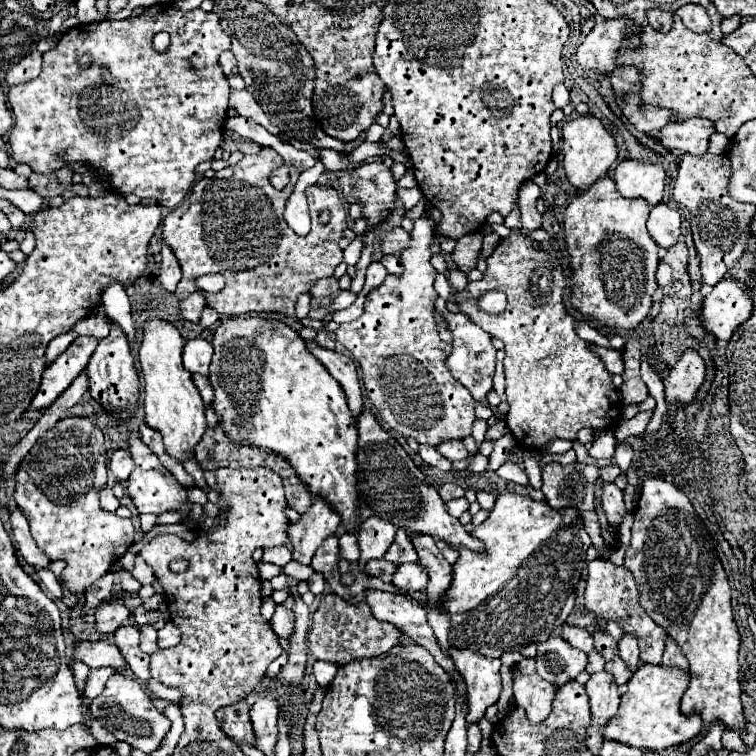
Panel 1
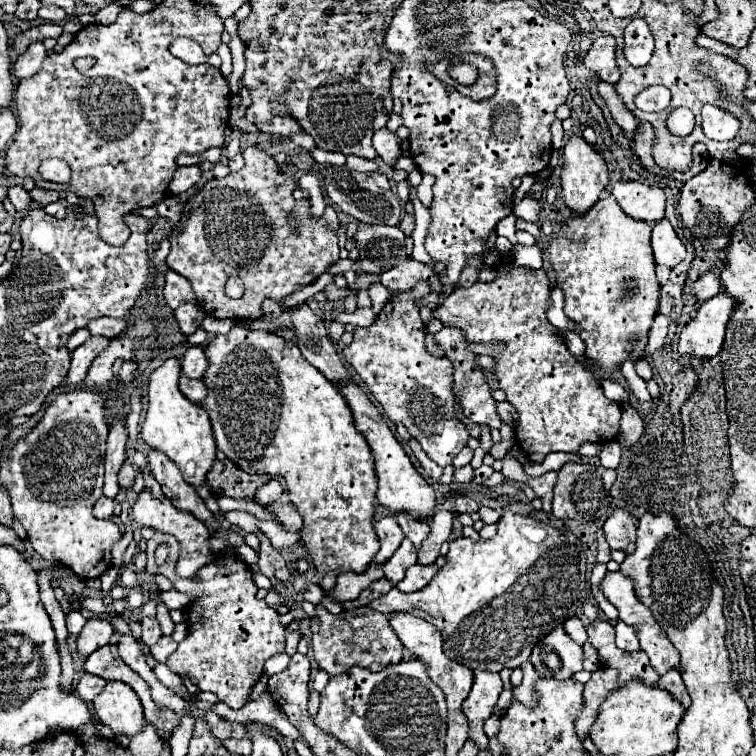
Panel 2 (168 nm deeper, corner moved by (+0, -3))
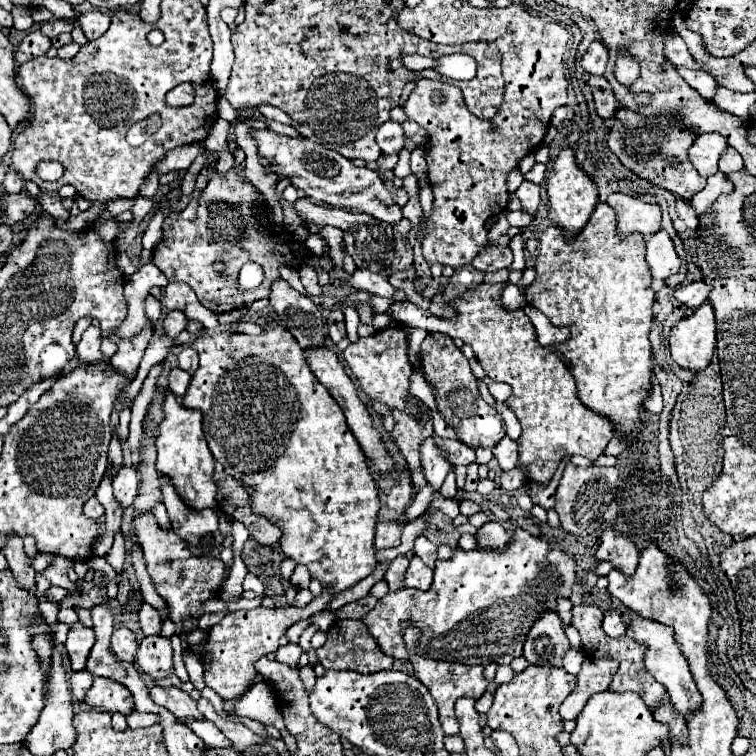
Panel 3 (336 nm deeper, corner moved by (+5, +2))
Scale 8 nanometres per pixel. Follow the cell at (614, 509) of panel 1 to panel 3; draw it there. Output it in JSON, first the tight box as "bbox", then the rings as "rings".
{"bbox":[596,526,640,576],"rings":[[[608,526],[602,530],[600,546],[596,550],[596,558],[598,560],[610,560],[614,564],[614,568],[632,576],[634,568],[638,566],[640,552],[624,532]]]}

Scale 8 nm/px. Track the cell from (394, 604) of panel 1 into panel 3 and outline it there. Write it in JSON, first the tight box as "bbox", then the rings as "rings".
{"bbox":[402,626,486,736],"rings":[[[408,626],[402,630],[404,634],[404,644],[406,650],[410,654],[410,662],[414,666],[414,674],[418,676],[418,680],[422,680],[422,684],[426,684],[426,688],[432,692],[436,704],[438,704],[438,712],[440,712],[440,724],[444,728],[446,736],[454,736],[458,734],[458,720],[454,716],[454,702],[462,696],[470,696],[470,698],[480,698],[486,692],[486,680],[484,680],[484,668],[482,666],[466,666],[460,662],[444,662],[444,660],[430,660],[424,654],[418,654],[418,646],[420,646],[420,638],[422,632],[418,632],[420,628]]]}

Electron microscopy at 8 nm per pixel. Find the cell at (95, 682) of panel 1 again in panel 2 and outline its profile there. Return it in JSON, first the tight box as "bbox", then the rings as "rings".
{"bbox":[77,673,105,703],"rings":[[[83,673],[81,677],[79,677],[79,683],[77,683],[77,695],[85,701],[85,703],[91,703],[95,697],[97,697],[97,693],[105,687],[105,679],[101,679],[101,677],[93,677],[91,673]]]}

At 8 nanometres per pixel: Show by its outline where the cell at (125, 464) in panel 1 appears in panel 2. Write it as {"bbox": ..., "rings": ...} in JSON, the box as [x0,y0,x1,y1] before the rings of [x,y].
{"bbox":[119,463,135,491],"rings":[[[125,463],[119,471],[119,485],[121,485],[121,489],[129,491],[133,487],[133,483],[135,483],[135,469],[131,463]]]}

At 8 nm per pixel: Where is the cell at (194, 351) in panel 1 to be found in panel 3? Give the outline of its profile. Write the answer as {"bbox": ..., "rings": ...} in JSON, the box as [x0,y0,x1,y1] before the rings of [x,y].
{"bbox":[178,344,198,374],"rings":[[[186,344],[182,348],[182,352],[178,354],[178,366],[182,370],[186,370],[188,374],[196,372],[196,368],[198,368],[198,354],[196,354],[196,350],[190,344]]]}

